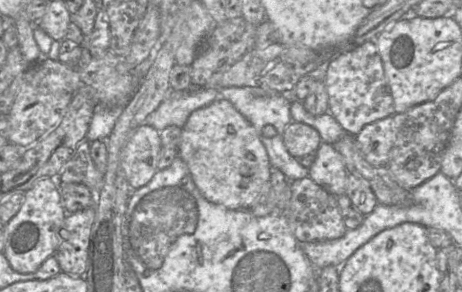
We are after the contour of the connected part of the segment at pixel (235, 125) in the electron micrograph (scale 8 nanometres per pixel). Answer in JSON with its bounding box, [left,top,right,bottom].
[178,98,272,210]

